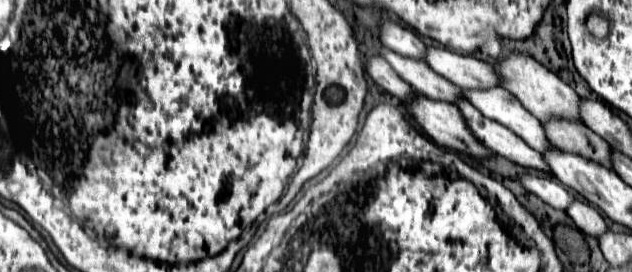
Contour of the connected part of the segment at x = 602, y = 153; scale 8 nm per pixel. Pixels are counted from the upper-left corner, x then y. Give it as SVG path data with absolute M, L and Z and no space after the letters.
M552 120L544 124L548 138L562 150L570 150L570 154L582 154L582 158L594 158L602 162L602 166L610 166L610 144L590 128L574 122Z

